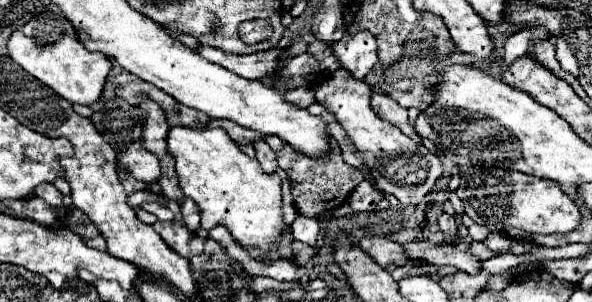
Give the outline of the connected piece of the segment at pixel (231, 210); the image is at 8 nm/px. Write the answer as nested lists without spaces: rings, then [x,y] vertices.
[[[172,127],[168,133],[168,151],[176,159],[176,171],[180,175],[180,187],[184,195],[192,197],[200,209],[202,215],[202,227],[212,229],[218,225],[224,225],[232,239],[246,247],[246,249],[260,249],[264,259],[276,261],[276,259],[288,259],[294,261],[292,251],[292,231],[284,223],[282,213],[282,179],[276,173],[264,173],[260,163],[248,155],[244,155],[238,145],[228,139],[226,131],[220,129],[188,129],[188,127]]]

